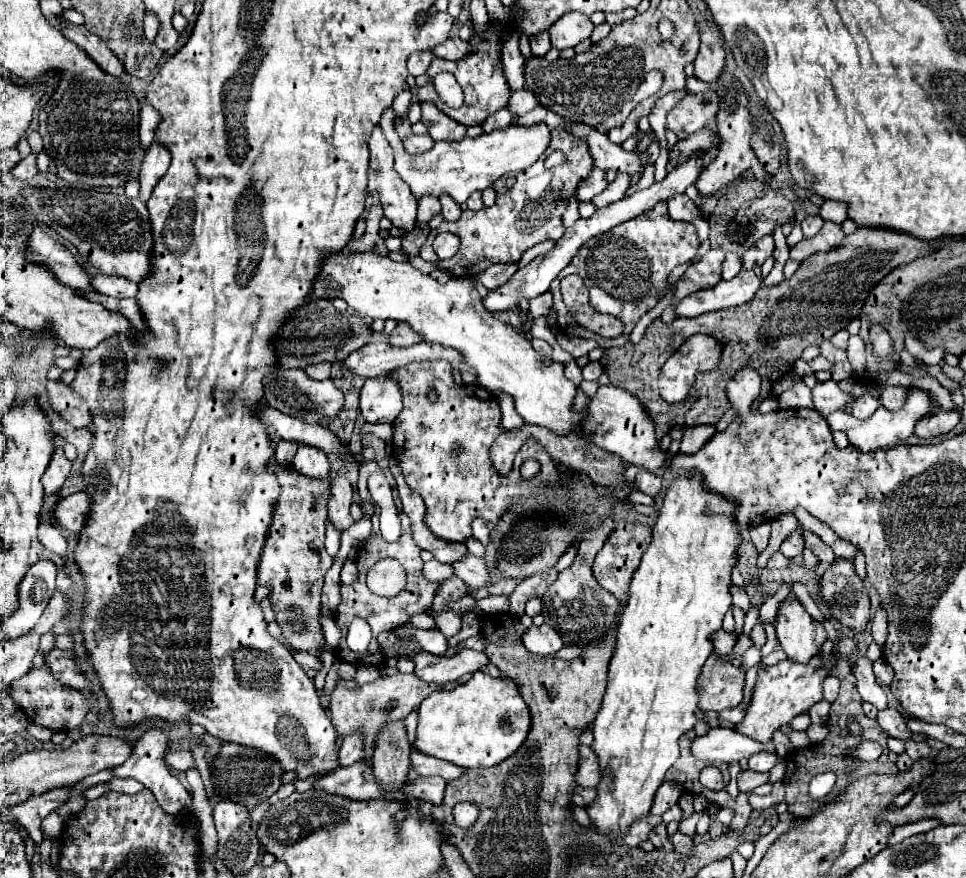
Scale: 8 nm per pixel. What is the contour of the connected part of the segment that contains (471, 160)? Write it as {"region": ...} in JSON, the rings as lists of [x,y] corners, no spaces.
{"region":[[[388,108],[386,114],[382,114],[380,126],[382,126],[382,132],[386,134],[386,140],[390,142],[392,150],[396,154],[394,170],[410,186],[412,194],[416,198],[420,198],[424,194],[432,194],[432,196],[450,194],[458,204],[464,204],[472,192],[486,190],[500,176],[532,166],[550,144],[550,128],[544,122],[532,124],[530,128],[510,124],[508,128],[494,130],[490,134],[482,134],[482,136],[472,138],[472,140],[464,138],[460,142],[436,142],[434,148],[428,150],[426,154],[410,156],[410,154],[406,154],[402,140],[396,134],[392,108]]]}

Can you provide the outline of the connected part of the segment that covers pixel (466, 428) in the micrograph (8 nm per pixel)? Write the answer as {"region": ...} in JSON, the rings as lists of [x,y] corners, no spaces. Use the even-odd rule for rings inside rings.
{"region":[[[414,362],[410,366],[394,370],[392,378],[398,380],[398,384],[402,386],[402,394],[404,394],[404,412],[394,422],[394,438],[392,438],[392,450],[394,452],[392,454],[402,468],[406,484],[422,496],[422,500],[426,504],[426,524],[436,536],[450,540],[450,542],[464,542],[472,534],[470,524],[472,524],[474,516],[484,518],[488,528],[494,530],[502,512],[508,508],[508,500],[512,496],[530,494],[534,490],[540,490],[540,486],[544,486],[546,480],[558,478],[554,462],[550,462],[550,456],[536,442],[526,442],[520,448],[520,452],[514,458],[514,468],[512,468],[510,474],[500,476],[496,470],[492,470],[490,444],[502,432],[502,428],[500,428],[500,406],[488,390],[482,390],[482,386],[472,386],[472,384],[460,384],[458,386],[452,378],[452,366],[448,362]],[[430,388],[434,388],[438,392],[436,402],[430,402],[426,398]],[[454,446],[462,446],[460,456],[456,456],[452,452]],[[526,458],[538,460],[542,468],[546,464],[546,468],[548,468],[546,474],[540,478],[540,472],[538,472],[532,480],[524,480],[520,476],[520,466]]]}

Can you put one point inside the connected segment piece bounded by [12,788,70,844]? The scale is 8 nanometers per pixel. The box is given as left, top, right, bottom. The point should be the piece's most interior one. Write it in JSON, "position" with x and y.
{"position":[30,813]}

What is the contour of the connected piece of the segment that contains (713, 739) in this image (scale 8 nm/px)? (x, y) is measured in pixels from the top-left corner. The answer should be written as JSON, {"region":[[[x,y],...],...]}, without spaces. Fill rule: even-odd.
{"region":[[[710,728],[704,736],[696,736],[692,746],[690,746],[694,758],[714,766],[718,762],[730,764],[730,762],[740,762],[742,758],[750,758],[756,752],[770,750],[774,752],[774,742],[760,744],[744,734],[738,734],[736,730],[728,728]]]}

